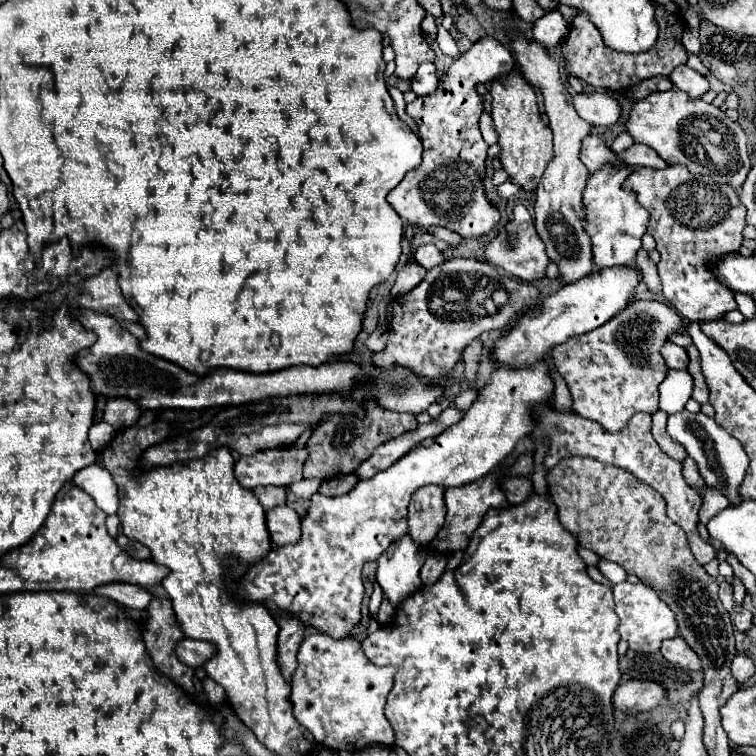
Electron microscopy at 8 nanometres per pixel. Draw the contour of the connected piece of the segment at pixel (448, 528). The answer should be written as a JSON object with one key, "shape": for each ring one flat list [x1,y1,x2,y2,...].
{"shape":[[490,473,488,477,482,477,480,481,472,481,472,485,466,485,464,489,446,489,444,491,444,503,446,503,446,523,438,533,438,539,432,543,432,549,438,553,454,553,462,551,472,533,480,527,484,515,492,507,508,507,508,501,500,489,500,483,496,483,498,475]]}

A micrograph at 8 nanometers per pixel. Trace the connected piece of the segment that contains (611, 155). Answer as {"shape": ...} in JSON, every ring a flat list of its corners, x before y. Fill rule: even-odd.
{"shape":[[588,135,584,141,582,141,582,153,580,153,580,159,582,163,586,165,588,173,594,175,598,173,600,169,604,169,606,163,616,163,618,157,614,151,610,151,602,139,594,137,594,135]]}

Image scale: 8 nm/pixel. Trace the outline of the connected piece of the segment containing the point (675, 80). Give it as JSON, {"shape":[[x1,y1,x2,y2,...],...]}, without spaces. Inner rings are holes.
{"shape":[[680,65,672,71,670,75,670,81,676,89,688,93,690,97,700,97,702,93,708,91,710,83,706,77,702,77,700,73,696,73,694,69,690,69,688,65]]}

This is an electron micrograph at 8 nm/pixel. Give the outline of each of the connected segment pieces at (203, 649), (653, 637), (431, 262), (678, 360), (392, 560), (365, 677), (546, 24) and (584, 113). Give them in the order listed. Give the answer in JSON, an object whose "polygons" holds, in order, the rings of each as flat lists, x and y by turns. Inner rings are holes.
{"polygons":[[[184,639,176,647,180,661,184,661,188,667,202,667,208,659,216,655,216,645,208,641,194,641,194,639]],[[620,583,614,585,614,601,616,601,616,613,620,615,620,637,628,641,630,649,636,653,656,653,660,649,660,643,664,639,676,637,676,619,674,613,660,601,654,589,648,589,644,583,632,585,632,583]],[[428,243,428,245,420,245,420,247,416,249,414,259,416,259,424,269,432,269,432,267,436,267,436,265,440,265,440,263,444,261,442,253,440,253,432,243]],[[666,341,666,343,662,345,660,355,664,357,664,361,666,361,666,365,668,365,670,369,686,369,686,365,688,365,686,349,684,349,684,347,678,347,678,345,670,343,670,341]],[[404,535,386,553,380,555,376,581,382,587,384,597,394,607,398,607,402,601,406,601,412,593,416,593,422,587,418,573,424,561,424,549,414,545,408,535]],[[322,633,308,635,302,639,298,649,298,668,292,676,291,701,294,703,294,715,298,721,314,735,314,739,330,749,342,747,356,747,362,749,370,743,394,745,394,731,384,717,384,703,394,685,396,669,392,667,376,667,372,665,364,653,362,645,354,637,346,639,330,639]],[[554,9,534,23,534,41,542,43,544,47,554,47,568,37,568,31,570,23,558,9]],[[596,91,590,95,580,93,574,97,574,107,584,121,602,127,610,127,618,123,622,115,618,101,608,93,596,93]]]}

